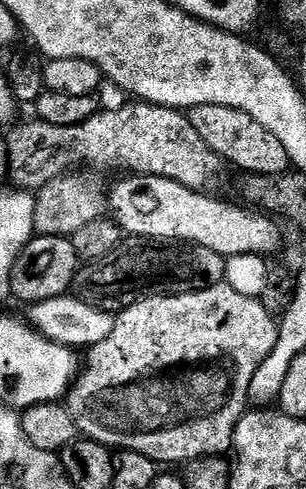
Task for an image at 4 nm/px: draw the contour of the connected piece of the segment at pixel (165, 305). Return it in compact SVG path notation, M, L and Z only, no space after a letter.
M224 282L208 290L179 296L147 296L146 299L138 300L132 306L117 313L112 334L108 334L104 342L100 342L85 353L84 367L79 371L64 403L70 409L79 433L85 439L100 442L111 450L144 454L144 458L152 458L159 466L165 466L165 464L185 466L192 460L204 459L207 456L225 457L233 449L236 426L248 411L250 399L248 386L252 386L252 374L256 374L264 358L272 354L272 346L276 346L277 337L278 320L264 307L261 299L240 294Z

